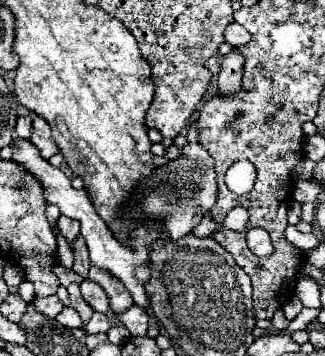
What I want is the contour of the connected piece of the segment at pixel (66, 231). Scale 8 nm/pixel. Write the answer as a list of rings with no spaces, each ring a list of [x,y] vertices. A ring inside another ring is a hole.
[[[60,215],[60,219],[58,219],[58,229],[60,229],[62,237],[66,239],[66,243],[72,247],[72,241],[80,235],[80,223],[78,223],[78,221],[72,221],[72,219],[64,217],[64,215]]]

